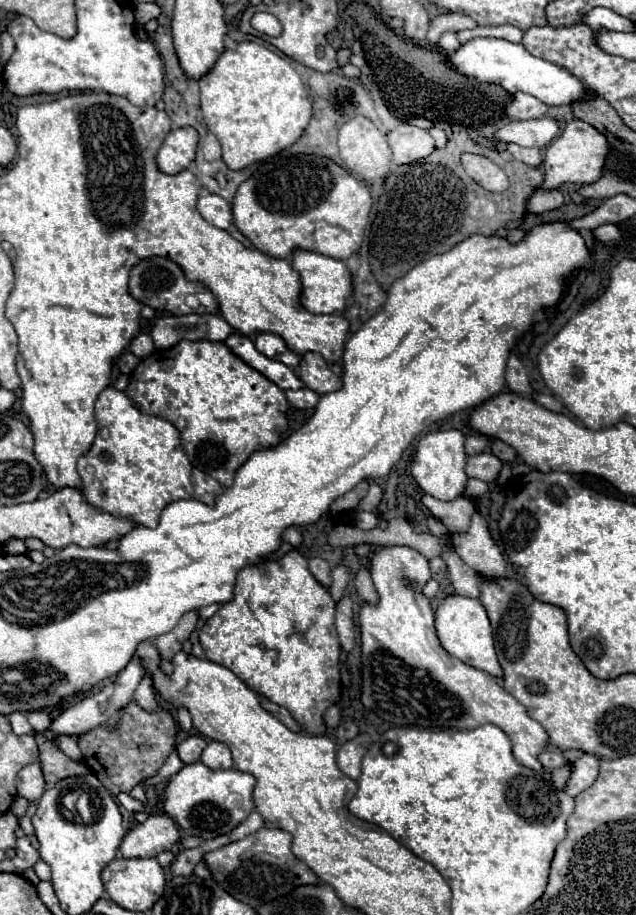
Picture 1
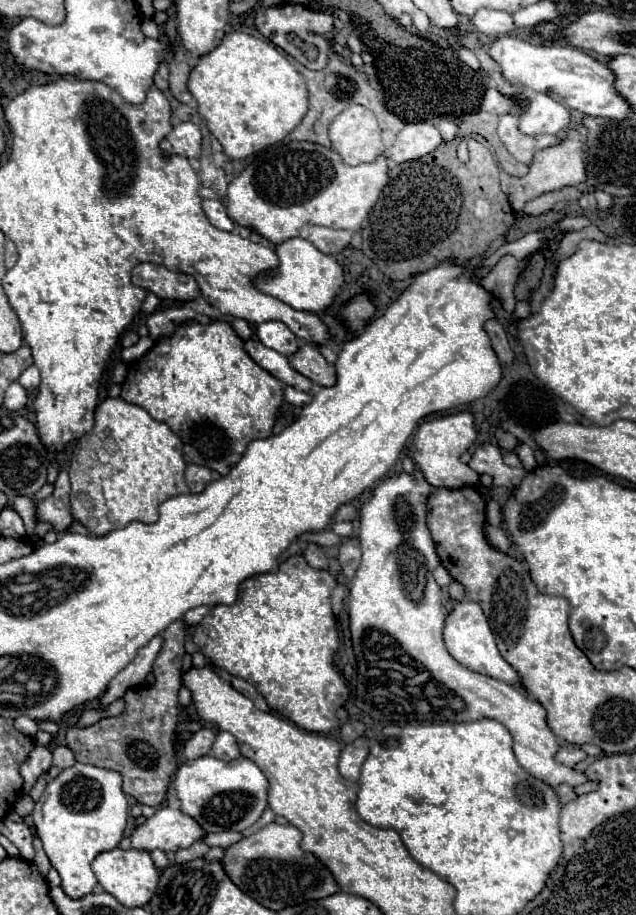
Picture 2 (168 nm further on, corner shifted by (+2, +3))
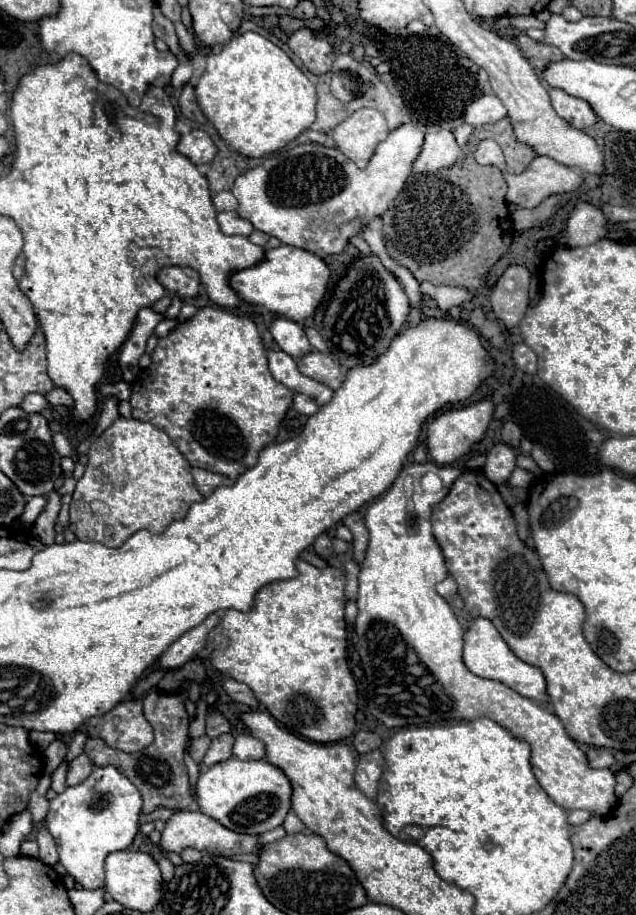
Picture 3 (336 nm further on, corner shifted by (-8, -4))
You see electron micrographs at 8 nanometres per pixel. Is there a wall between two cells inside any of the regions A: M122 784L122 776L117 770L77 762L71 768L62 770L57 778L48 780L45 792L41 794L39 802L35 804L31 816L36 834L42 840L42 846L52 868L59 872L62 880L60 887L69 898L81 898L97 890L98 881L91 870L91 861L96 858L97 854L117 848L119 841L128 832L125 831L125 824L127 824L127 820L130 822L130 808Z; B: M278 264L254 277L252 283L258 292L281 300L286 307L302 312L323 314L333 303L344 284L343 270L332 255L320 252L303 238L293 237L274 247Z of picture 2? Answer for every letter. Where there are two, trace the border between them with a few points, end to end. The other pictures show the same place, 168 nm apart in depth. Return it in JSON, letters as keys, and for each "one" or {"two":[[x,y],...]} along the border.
{"A":"one","B":"one"}

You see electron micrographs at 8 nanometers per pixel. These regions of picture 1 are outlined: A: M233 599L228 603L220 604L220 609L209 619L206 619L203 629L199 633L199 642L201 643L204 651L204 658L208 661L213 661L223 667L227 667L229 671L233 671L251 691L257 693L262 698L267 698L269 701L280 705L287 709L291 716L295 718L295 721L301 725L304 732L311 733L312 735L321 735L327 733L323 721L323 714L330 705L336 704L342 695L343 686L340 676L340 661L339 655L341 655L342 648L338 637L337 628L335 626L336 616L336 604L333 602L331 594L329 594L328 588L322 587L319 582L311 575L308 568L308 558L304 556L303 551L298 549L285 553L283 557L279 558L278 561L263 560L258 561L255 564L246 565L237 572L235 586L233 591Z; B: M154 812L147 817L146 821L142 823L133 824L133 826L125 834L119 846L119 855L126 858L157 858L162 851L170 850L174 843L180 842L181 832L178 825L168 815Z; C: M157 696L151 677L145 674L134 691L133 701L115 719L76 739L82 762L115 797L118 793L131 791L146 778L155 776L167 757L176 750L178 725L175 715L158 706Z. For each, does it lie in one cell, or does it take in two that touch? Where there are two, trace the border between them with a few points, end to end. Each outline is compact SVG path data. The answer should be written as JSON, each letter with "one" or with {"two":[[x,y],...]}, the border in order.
{"A":"one","B":"one","C":{"two":[[133,701],[147,712],[154,711],[158,706]]}}

